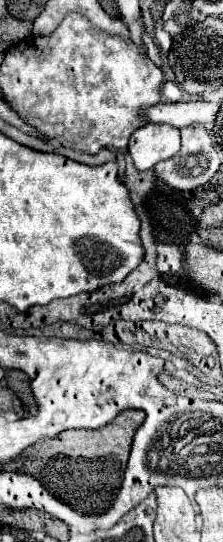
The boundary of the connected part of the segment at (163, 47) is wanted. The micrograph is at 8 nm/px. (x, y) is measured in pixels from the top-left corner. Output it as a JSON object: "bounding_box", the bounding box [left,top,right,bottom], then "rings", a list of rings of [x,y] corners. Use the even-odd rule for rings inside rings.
{"bounding_box":[156,19,172,53],"rings":[[[160,19],[160,21],[158,21],[158,25],[156,25],[156,43],[158,43],[158,47],[160,47],[160,51],[162,51],[162,53],[168,53],[168,51],[170,51],[172,37],[162,29],[162,19]]]}

